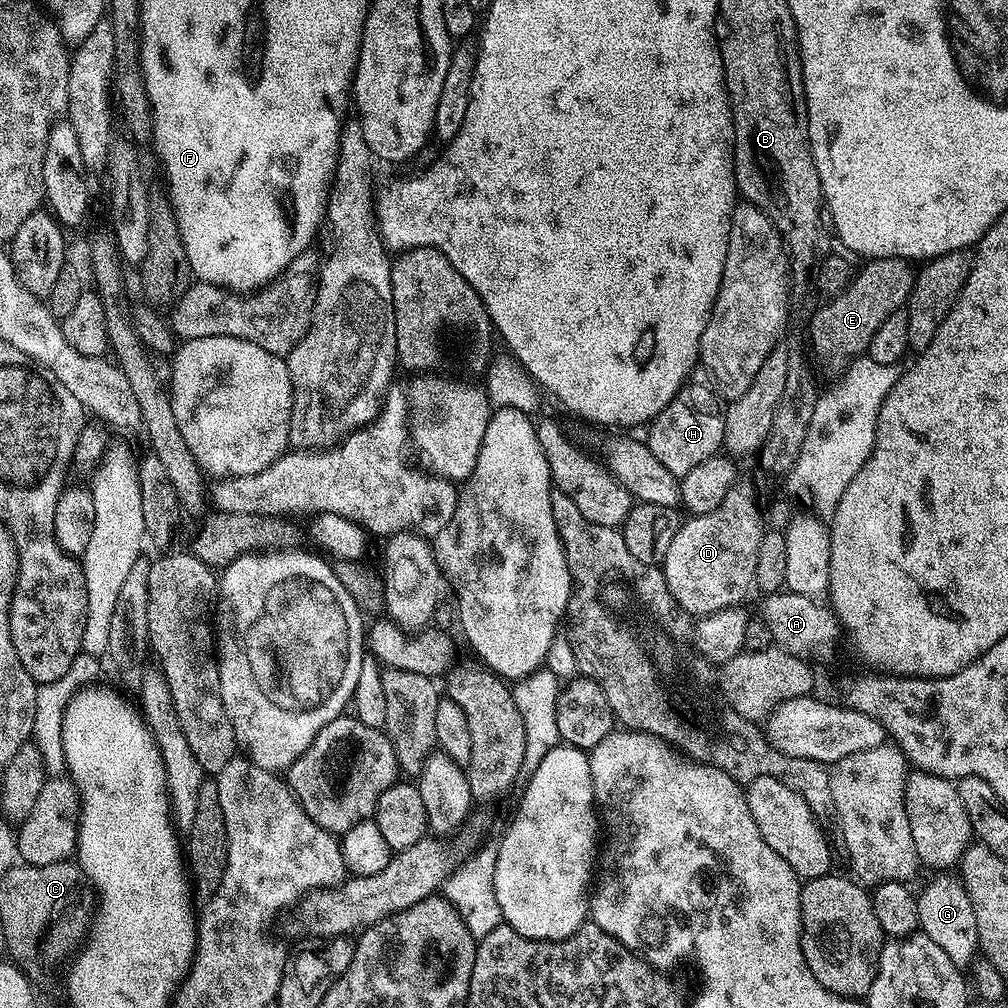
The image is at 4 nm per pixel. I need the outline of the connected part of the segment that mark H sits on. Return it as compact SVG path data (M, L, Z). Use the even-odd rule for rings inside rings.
M685 383L675 398L647 425L646 443L650 454L676 477L690 474L694 466L706 462L724 447L724 417L717 393L704 384Z

